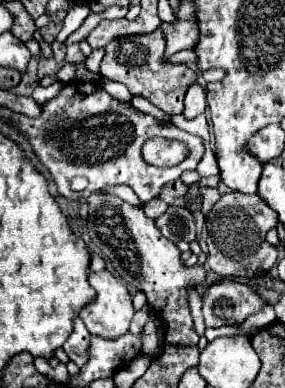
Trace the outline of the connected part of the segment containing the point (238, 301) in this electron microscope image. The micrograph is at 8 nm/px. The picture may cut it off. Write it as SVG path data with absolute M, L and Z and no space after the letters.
M223 279L209 285L203 295L203 317L207 327L221 327L243 323L255 311L261 311L267 303L255 293L253 287Z

